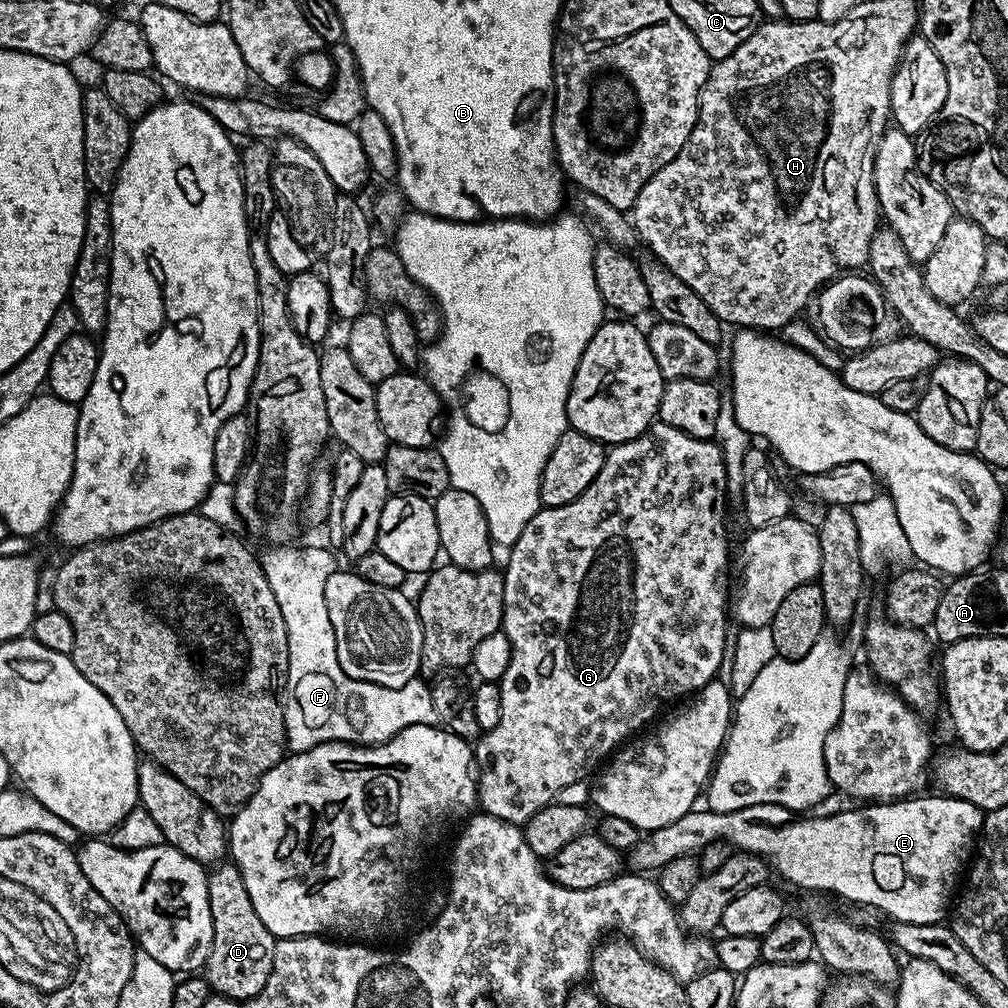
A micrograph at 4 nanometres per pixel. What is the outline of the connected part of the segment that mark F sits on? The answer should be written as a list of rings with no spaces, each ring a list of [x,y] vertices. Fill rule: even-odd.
[[[268,546],[259,553],[258,559],[264,566],[264,573],[270,582],[270,590],[274,590],[274,598],[278,598],[278,610],[282,610],[282,618],[286,618],[286,634],[288,635],[288,678],[282,689],[284,706],[284,725],[286,726],[286,745],[289,753],[305,752],[319,744],[359,744],[371,746],[385,744],[402,730],[419,724],[436,724],[434,700],[431,698],[431,687],[423,679],[417,678],[406,682],[406,686],[387,688],[370,682],[362,682],[350,678],[342,670],[336,653],[334,626],[330,622],[330,614],[326,610],[326,594],[324,587],[328,579],[338,570],[336,556],[331,547],[296,548],[297,546]]]

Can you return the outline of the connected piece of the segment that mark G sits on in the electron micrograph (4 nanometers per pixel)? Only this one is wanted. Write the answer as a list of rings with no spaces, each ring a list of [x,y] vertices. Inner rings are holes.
[[[653,422],[649,424],[648,429],[638,438],[627,440],[626,442],[607,449],[602,470],[598,470],[598,478],[594,478],[594,482],[590,482],[590,486],[586,486],[586,490],[582,490],[582,494],[578,494],[578,498],[574,498],[574,502],[566,502],[566,506],[554,506],[553,508],[541,507],[540,511],[534,514],[534,518],[530,518],[530,522],[526,522],[526,530],[522,530],[522,534],[518,534],[518,542],[514,542],[510,546],[509,552],[512,553],[508,556],[508,569],[503,569],[502,572],[504,577],[504,622],[502,630],[506,634],[506,638],[512,647],[510,664],[506,666],[506,674],[502,674],[502,678],[498,682],[500,686],[500,697],[502,698],[502,715],[498,718],[498,726],[494,726],[494,730],[484,732],[474,744],[474,764],[478,769],[475,773],[476,799],[479,807],[483,809],[487,815],[493,816],[494,818],[502,818],[511,824],[524,825],[538,810],[542,810],[547,804],[553,803],[556,795],[562,790],[566,790],[566,786],[570,786],[579,780],[584,780],[585,777],[587,777],[587,772],[590,771],[595,764],[601,763],[600,765],[603,765],[625,741],[635,737],[637,733],[644,730],[639,730],[639,728],[646,727],[647,724],[659,714],[660,707],[662,707],[663,704],[668,704],[671,700],[680,700],[683,696],[689,695],[688,697],[691,697],[693,694],[699,692],[700,689],[705,688],[712,680],[717,679],[717,672],[722,663],[723,651],[726,649],[726,638],[730,634],[728,620],[724,617],[727,612],[728,615],[730,612],[730,588],[728,592],[727,586],[724,585],[724,567],[728,564],[728,532],[724,529],[726,486],[727,476],[726,466],[723,460],[723,450],[714,439],[703,440],[702,438],[694,438],[690,434],[686,434],[682,430],[678,430],[669,424]]]

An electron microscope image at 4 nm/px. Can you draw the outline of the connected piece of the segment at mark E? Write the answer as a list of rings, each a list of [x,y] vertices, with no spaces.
[[[918,794],[907,797],[903,800],[874,802],[865,806],[860,806],[858,810],[846,810],[834,816],[812,816],[809,820],[792,820],[794,816],[793,809],[783,808],[777,804],[755,804],[754,806],[746,806],[742,810],[734,810],[733,812],[713,812],[711,810],[693,810],[687,812],[682,818],[678,818],[678,822],[670,822],[670,826],[662,826],[658,830],[647,833],[641,839],[640,843],[631,849],[632,864],[637,873],[652,874],[659,870],[662,866],[666,866],[666,862],[670,862],[679,856],[696,856],[706,846],[717,842],[723,842],[733,849],[741,852],[749,852],[755,856],[762,857],[769,869],[773,873],[776,872],[784,880],[789,880],[792,884],[797,884],[800,888],[813,888],[816,892],[834,892],[836,895],[850,900],[855,905],[872,905],[878,908],[883,915],[888,918],[894,918],[893,921],[901,924],[928,925],[941,923],[948,914],[948,905],[946,906],[957,882],[958,878],[965,871],[964,864],[970,854],[970,850],[974,848],[975,842],[983,829],[985,813],[980,808],[974,806],[973,803],[966,802],[965,799],[956,799],[953,796],[945,796],[943,794],[935,794],[936,796],[924,796]]]

